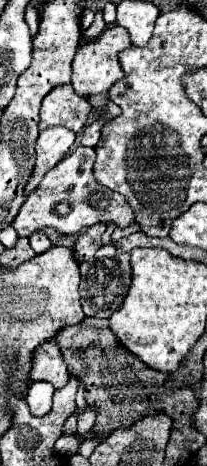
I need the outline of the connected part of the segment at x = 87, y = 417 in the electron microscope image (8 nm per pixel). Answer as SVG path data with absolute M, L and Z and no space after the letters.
M84 409L84 413L78 417L78 431L76 431L76 439L78 443L82 443L86 439L88 429L94 425L94 411L92 409Z

